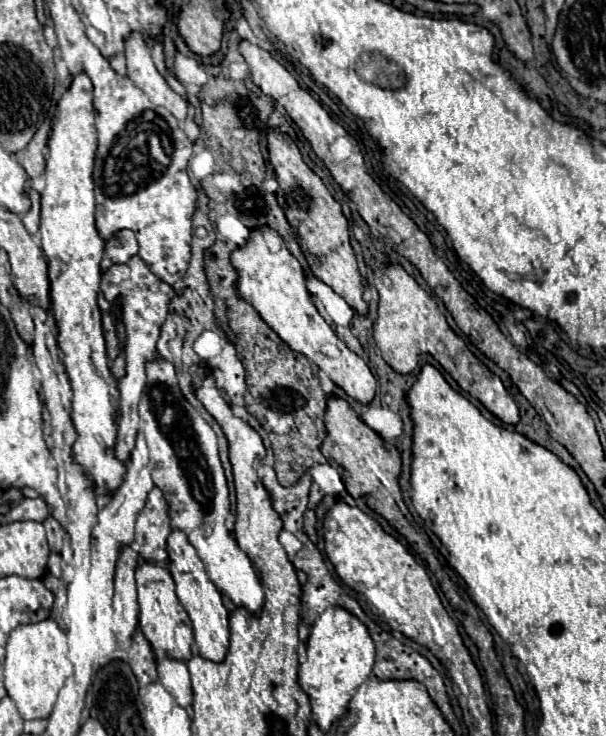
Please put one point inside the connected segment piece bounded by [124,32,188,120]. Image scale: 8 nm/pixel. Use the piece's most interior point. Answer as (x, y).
(141, 70)

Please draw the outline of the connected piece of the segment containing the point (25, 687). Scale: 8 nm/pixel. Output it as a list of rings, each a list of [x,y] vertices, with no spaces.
[[[52,618],[30,626],[18,626],[10,634],[4,662],[4,686],[24,720],[50,718],[56,696],[64,686],[66,676],[70,678],[72,674],[74,668],[68,660],[66,634],[58,628],[58,624]]]

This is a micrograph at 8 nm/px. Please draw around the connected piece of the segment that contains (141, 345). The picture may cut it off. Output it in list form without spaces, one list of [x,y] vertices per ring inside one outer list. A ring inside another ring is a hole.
[[[140,256],[130,258],[126,264],[112,264],[104,274],[102,274],[102,284],[100,290],[104,292],[108,302],[114,302],[114,298],[122,296],[122,320],[126,326],[126,376],[118,380],[118,390],[120,390],[120,406],[118,406],[118,436],[116,436],[116,446],[114,446],[114,456],[128,464],[130,462],[130,452],[134,450],[136,436],[138,436],[138,402],[146,384],[146,372],[144,364],[150,358],[156,358],[156,342],[160,336],[160,326],[166,320],[168,314],[168,304],[174,298],[174,288],[156,278],[150,268],[142,262]]]

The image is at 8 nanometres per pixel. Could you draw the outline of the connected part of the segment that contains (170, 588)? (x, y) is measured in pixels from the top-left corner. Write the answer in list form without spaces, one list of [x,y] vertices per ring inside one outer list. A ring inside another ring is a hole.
[[[144,562],[142,566],[138,566],[136,582],[138,582],[138,604],[140,604],[138,624],[144,638],[152,644],[154,650],[164,652],[164,656],[172,660],[190,660],[192,642],[194,642],[192,626],[190,626],[190,618],[186,610],[178,602],[170,572],[164,566],[154,566],[150,562]]]

